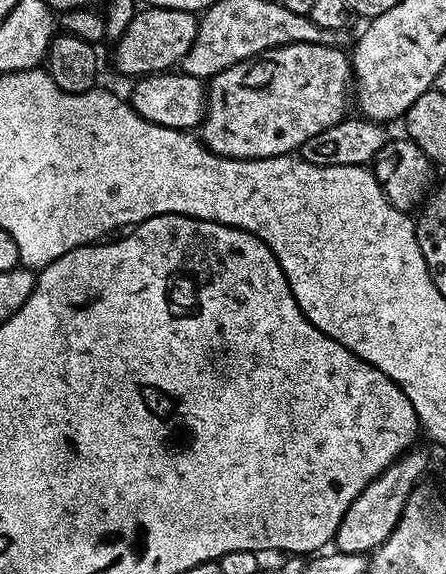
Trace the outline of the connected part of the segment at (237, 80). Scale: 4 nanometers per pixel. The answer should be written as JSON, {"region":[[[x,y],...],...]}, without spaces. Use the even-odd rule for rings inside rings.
{"region":[[[302,42],[278,46],[256,58],[241,60],[213,75],[206,87],[207,112],[201,127],[203,143],[217,156],[226,158],[276,158],[298,151],[309,136],[317,136],[317,132],[325,132],[325,128],[333,128],[333,124],[348,117],[347,97],[353,94],[353,71],[346,49]]]}

